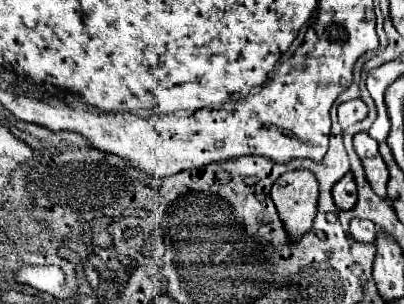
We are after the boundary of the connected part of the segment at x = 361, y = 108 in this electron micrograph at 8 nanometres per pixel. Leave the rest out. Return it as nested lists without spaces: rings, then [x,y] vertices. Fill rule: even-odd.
[[[361,97],[345,101],[339,105],[339,125],[347,129],[349,125],[363,121],[367,117],[367,105],[361,101]]]

